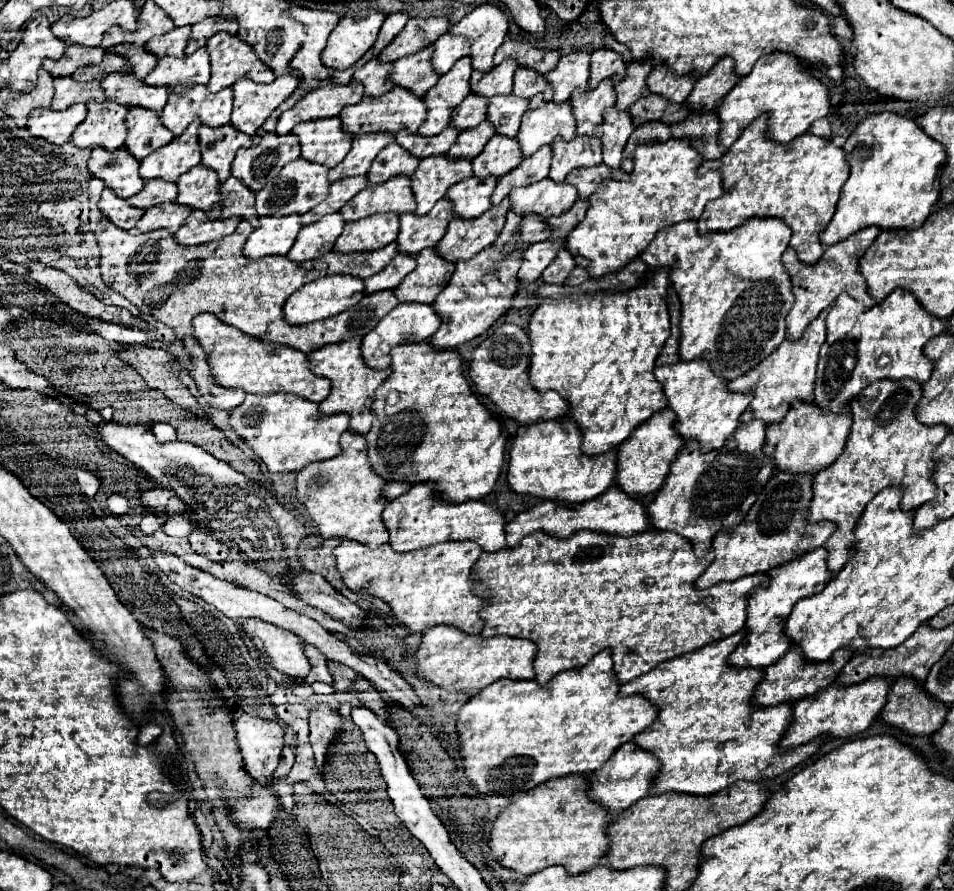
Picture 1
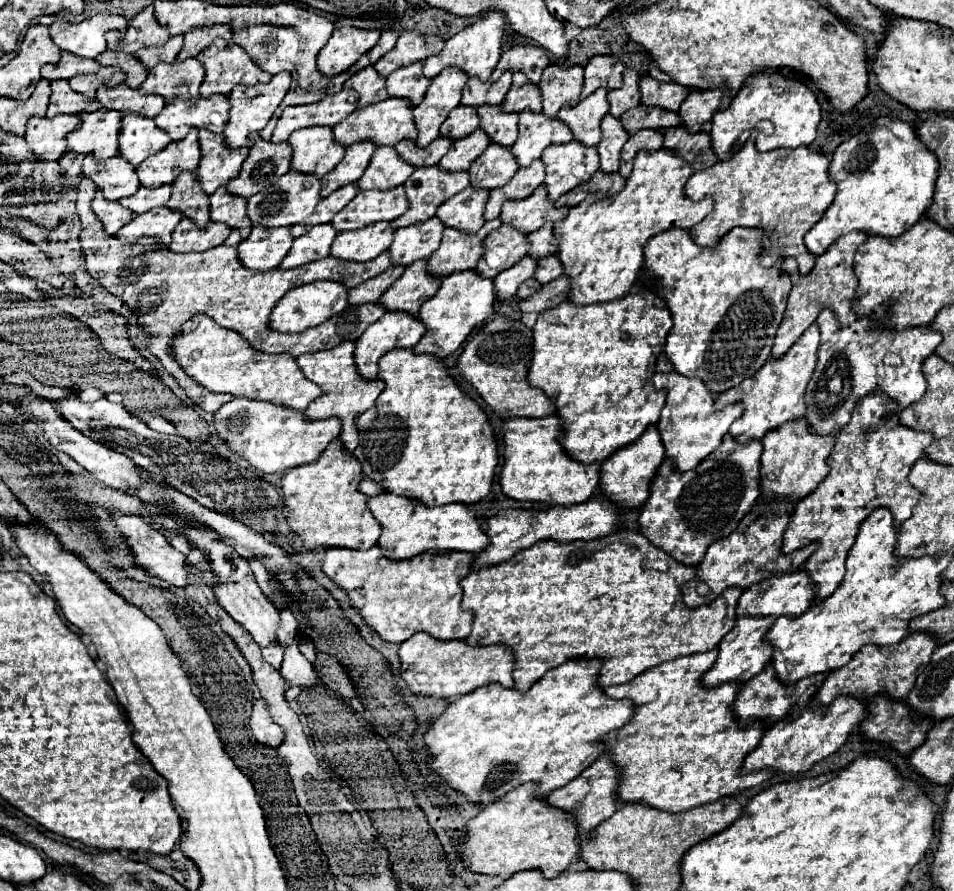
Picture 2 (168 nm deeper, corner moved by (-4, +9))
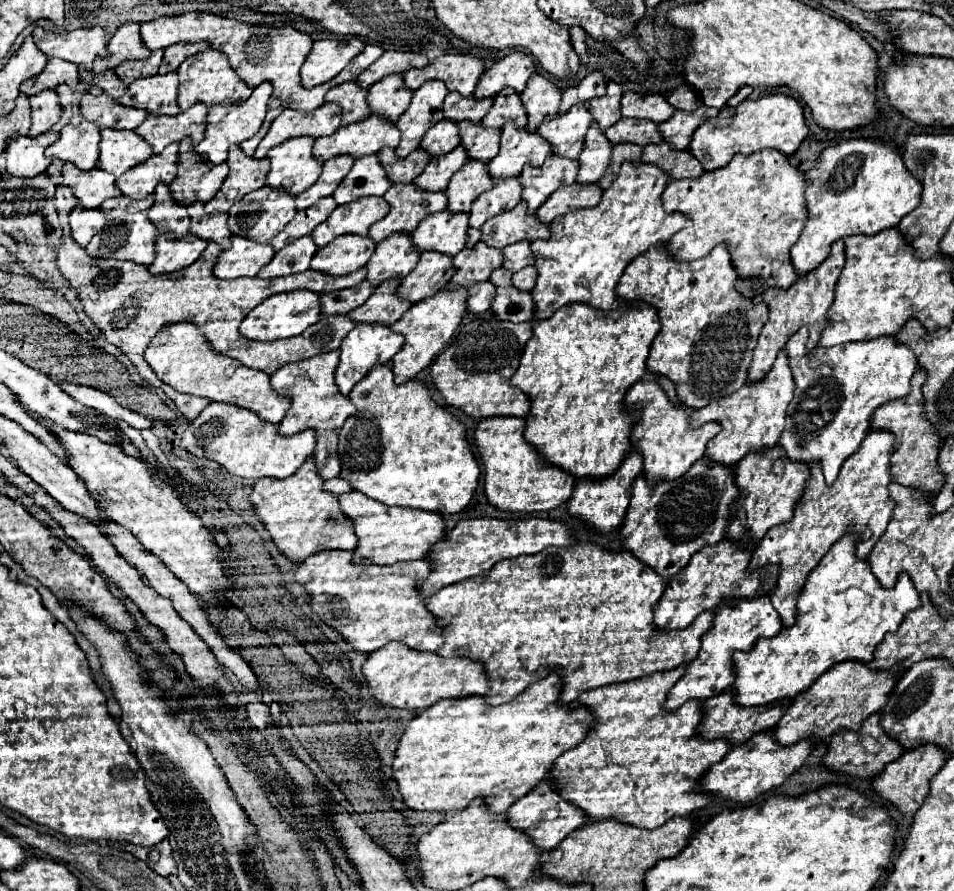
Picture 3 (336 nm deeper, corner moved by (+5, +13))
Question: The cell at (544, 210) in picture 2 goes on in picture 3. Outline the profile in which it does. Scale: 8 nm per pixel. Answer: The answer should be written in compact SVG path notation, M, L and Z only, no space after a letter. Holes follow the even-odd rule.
M519 203L515 209L503 215L491 217L481 227L481 241L495 249L505 249L507 245L519 241L537 241L549 237L549 225L537 221L535 215L527 215L527 205Z

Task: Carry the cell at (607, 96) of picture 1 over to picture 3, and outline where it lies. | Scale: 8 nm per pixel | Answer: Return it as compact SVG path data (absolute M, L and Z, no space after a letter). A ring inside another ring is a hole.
M575 105L567 115L557 115L555 119L547 119L537 127L537 133L543 135L547 143L551 143L553 155L577 159L583 149L585 133L591 125L591 111L585 105Z

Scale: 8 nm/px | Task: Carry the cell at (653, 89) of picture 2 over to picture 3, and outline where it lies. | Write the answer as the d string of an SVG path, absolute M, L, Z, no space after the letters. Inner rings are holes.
M625 93L621 97L621 115L635 119L649 119L653 123L663 123L671 119L675 109L667 103L663 95L637 95Z

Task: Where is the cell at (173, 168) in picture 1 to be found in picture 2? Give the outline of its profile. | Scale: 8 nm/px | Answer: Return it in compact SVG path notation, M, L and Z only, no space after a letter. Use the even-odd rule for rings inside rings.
M192 127L184 139L172 141L156 155L144 159L144 163L136 167L136 173L144 187L158 187L164 183L172 183L182 171L194 171L198 163L200 163L198 129Z

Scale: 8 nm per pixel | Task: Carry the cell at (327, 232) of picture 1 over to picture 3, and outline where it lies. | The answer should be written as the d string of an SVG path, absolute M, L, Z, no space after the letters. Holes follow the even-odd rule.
M309 235L303 239L297 239L295 243L289 243L287 247L277 251L275 257L271 259L271 263L267 267L263 267L257 273L257 277L273 279L273 277L287 277L287 275L303 273L309 269L309 263L315 253L317 253L317 247L315 247L315 243L311 243Z

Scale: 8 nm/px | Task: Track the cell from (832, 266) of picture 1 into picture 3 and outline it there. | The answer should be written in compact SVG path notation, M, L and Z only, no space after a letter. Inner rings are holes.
M839 241L839 243L835 243L835 247L831 247L831 255L815 271L811 271L811 275L799 277L793 283L793 287L789 287L787 291L767 289L763 295L759 295L757 303L767 303L767 307L769 307L769 321L763 325L763 329L759 333L757 347L753 351L753 359L749 365L747 383L757 383L759 379L763 379L763 375L767 375L767 371L773 367L777 353L785 347L787 339L791 335L795 335L803 325L813 325L813 323L819 323L825 319L825 313L829 311L829 307L835 299L835 285L841 275L843 263L845 263L843 241Z

